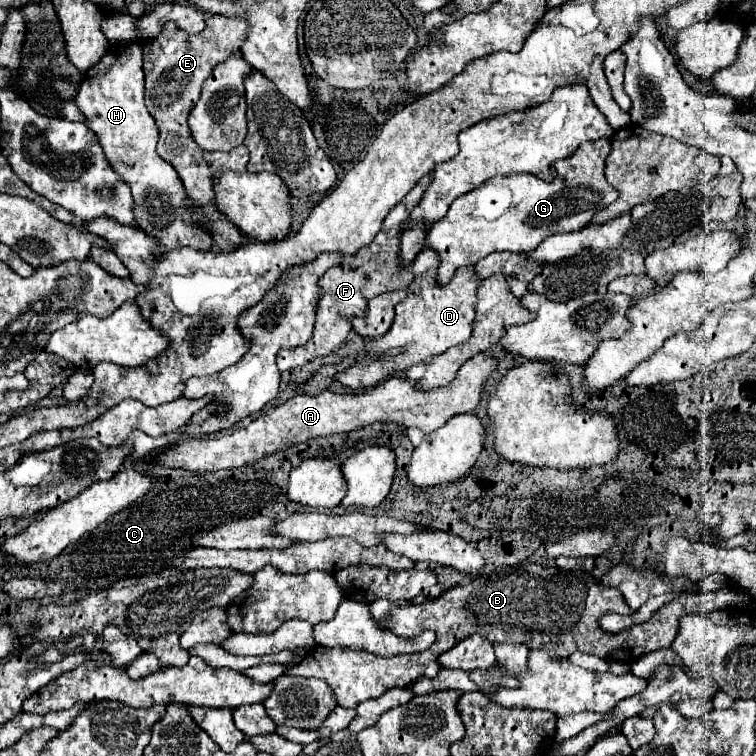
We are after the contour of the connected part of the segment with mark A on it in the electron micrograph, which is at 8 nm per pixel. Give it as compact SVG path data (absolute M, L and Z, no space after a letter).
M478 353L470 361L462 365L456 379L438 389L422 391L416 389L414 383L406 377L390 377L382 381L380 385L366 389L362 393L332 393L322 391L318 395L298 393L280 407L260 415L254 419L248 427L236 429L230 435L214 437L214 439L186 439L166 451L164 455L156 457L160 465L168 467L182 467L188 471L218 471L218 469L234 469L244 467L248 463L254 463L256 459L262 459L268 453L274 453L276 449L286 449L292 443L302 443L310 437L324 437L332 433L348 433L352 429L376 423L376 421L394 421L406 427L418 427L424 433L430 433L438 427L442 427L450 417L470 413L478 401L480 393L484 389L484 381L490 377L490 373L496 369L496 361L488 353Z

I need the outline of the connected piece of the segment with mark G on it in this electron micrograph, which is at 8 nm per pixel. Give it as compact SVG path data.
M606 139L586 141L592 145L578 147L578 151L584 153L576 153L576 161L584 163L570 167L570 177L574 175L574 187L570 177L556 175L554 181L546 183L534 175L508 175L508 185L506 177L492 177L478 189L458 197L450 205L448 215L432 223L430 231L426 233L426 247L440 257L436 275L438 285L446 285L458 267L476 265L490 253L530 253L550 235L586 227L600 209L608 207L618 197L618 191L612 189L604 177L604 161L610 153L610 141L600 145L602 141Z

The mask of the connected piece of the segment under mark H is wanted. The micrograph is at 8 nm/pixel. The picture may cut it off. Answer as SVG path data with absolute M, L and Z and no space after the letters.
M130 43L106 53L106 57L102 57L94 69L88 69L74 101L86 115L86 125L98 135L112 169L126 183L130 183L134 213L140 229L156 237L164 249L192 247L208 251L212 247L212 239L208 231L190 221L190 215L184 209L186 191L176 169L156 153L158 127L144 105L142 49L138 43Z

